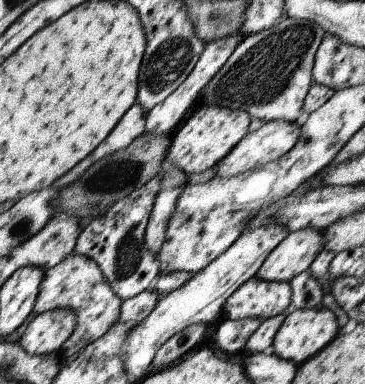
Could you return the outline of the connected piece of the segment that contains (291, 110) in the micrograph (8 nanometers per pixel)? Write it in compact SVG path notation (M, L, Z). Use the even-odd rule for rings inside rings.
M285 17L275 27L244 36L224 67L204 86L200 103L245 111L252 120L300 123L305 117L304 100L314 83L314 57L325 34L316 23Z

